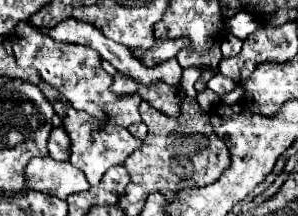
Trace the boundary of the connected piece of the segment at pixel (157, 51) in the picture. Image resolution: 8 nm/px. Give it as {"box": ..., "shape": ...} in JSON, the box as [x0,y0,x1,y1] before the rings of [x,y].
{"box":[135,38,189,66],"shape":[[[179,38],[179,40],[156,40],[155,44],[159,46],[151,47],[151,50],[147,52],[135,52],[135,58],[139,58],[145,66],[153,66],[153,64],[159,64],[161,60],[169,60],[173,56],[177,56],[177,52],[181,48],[185,48],[189,44],[187,38]]]}

